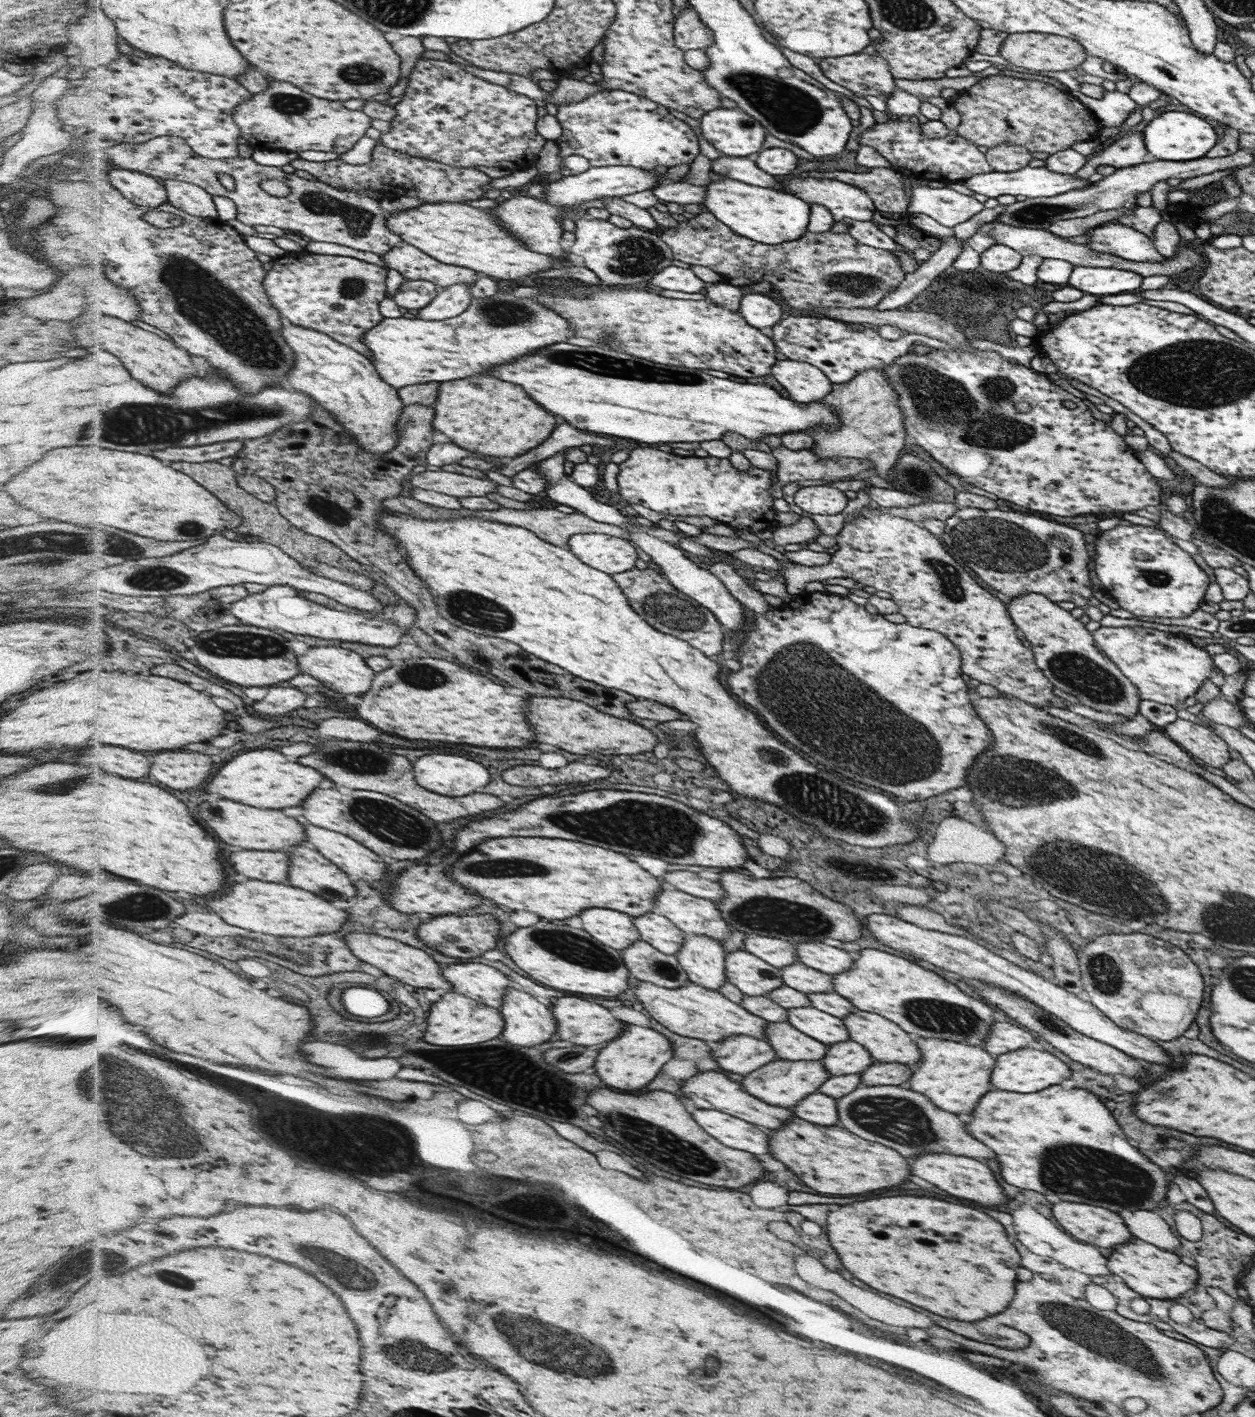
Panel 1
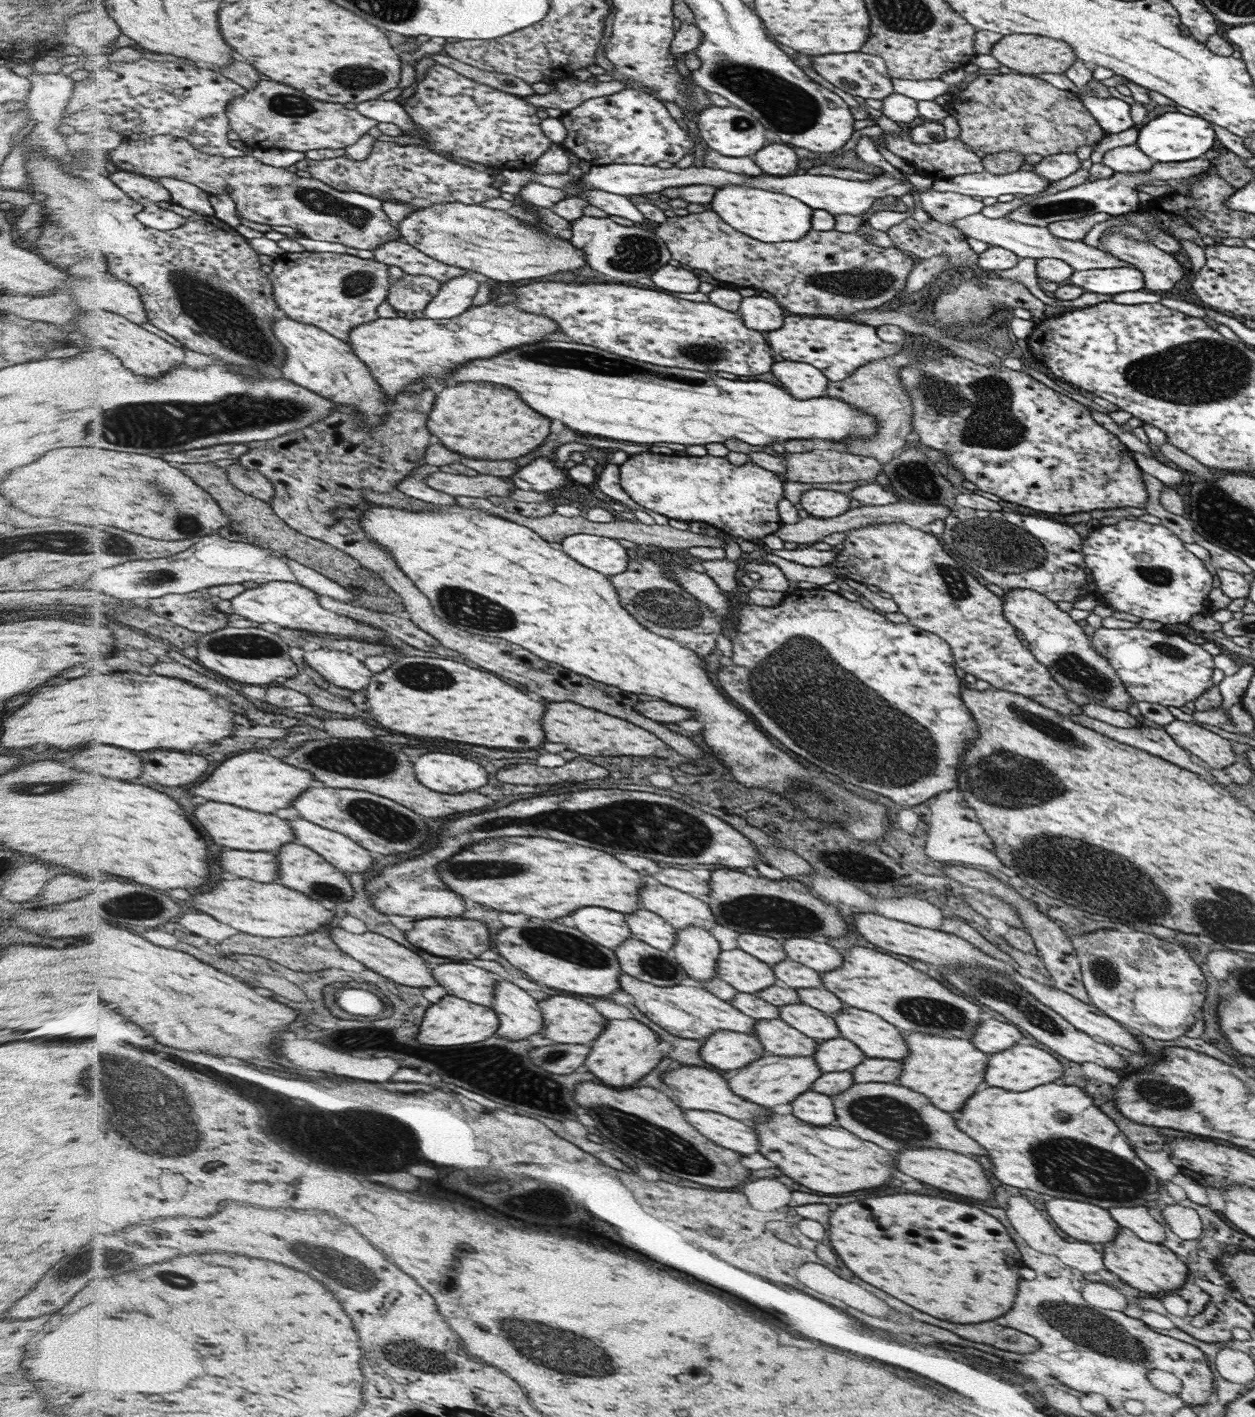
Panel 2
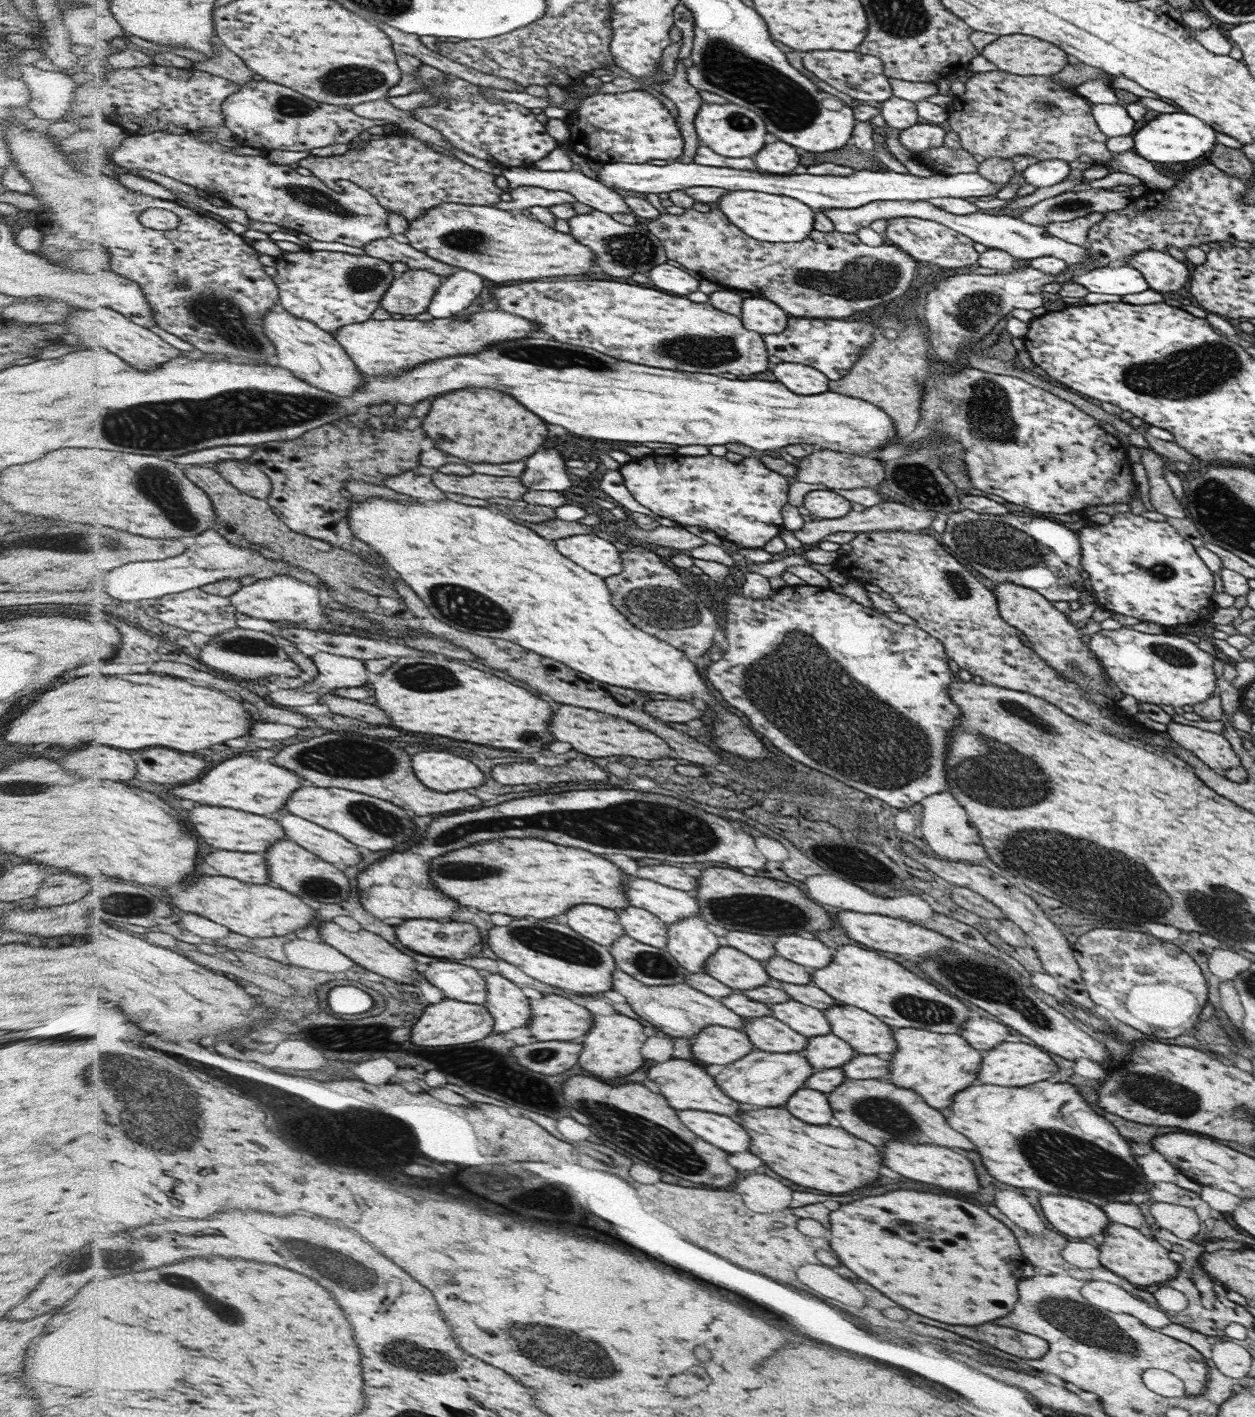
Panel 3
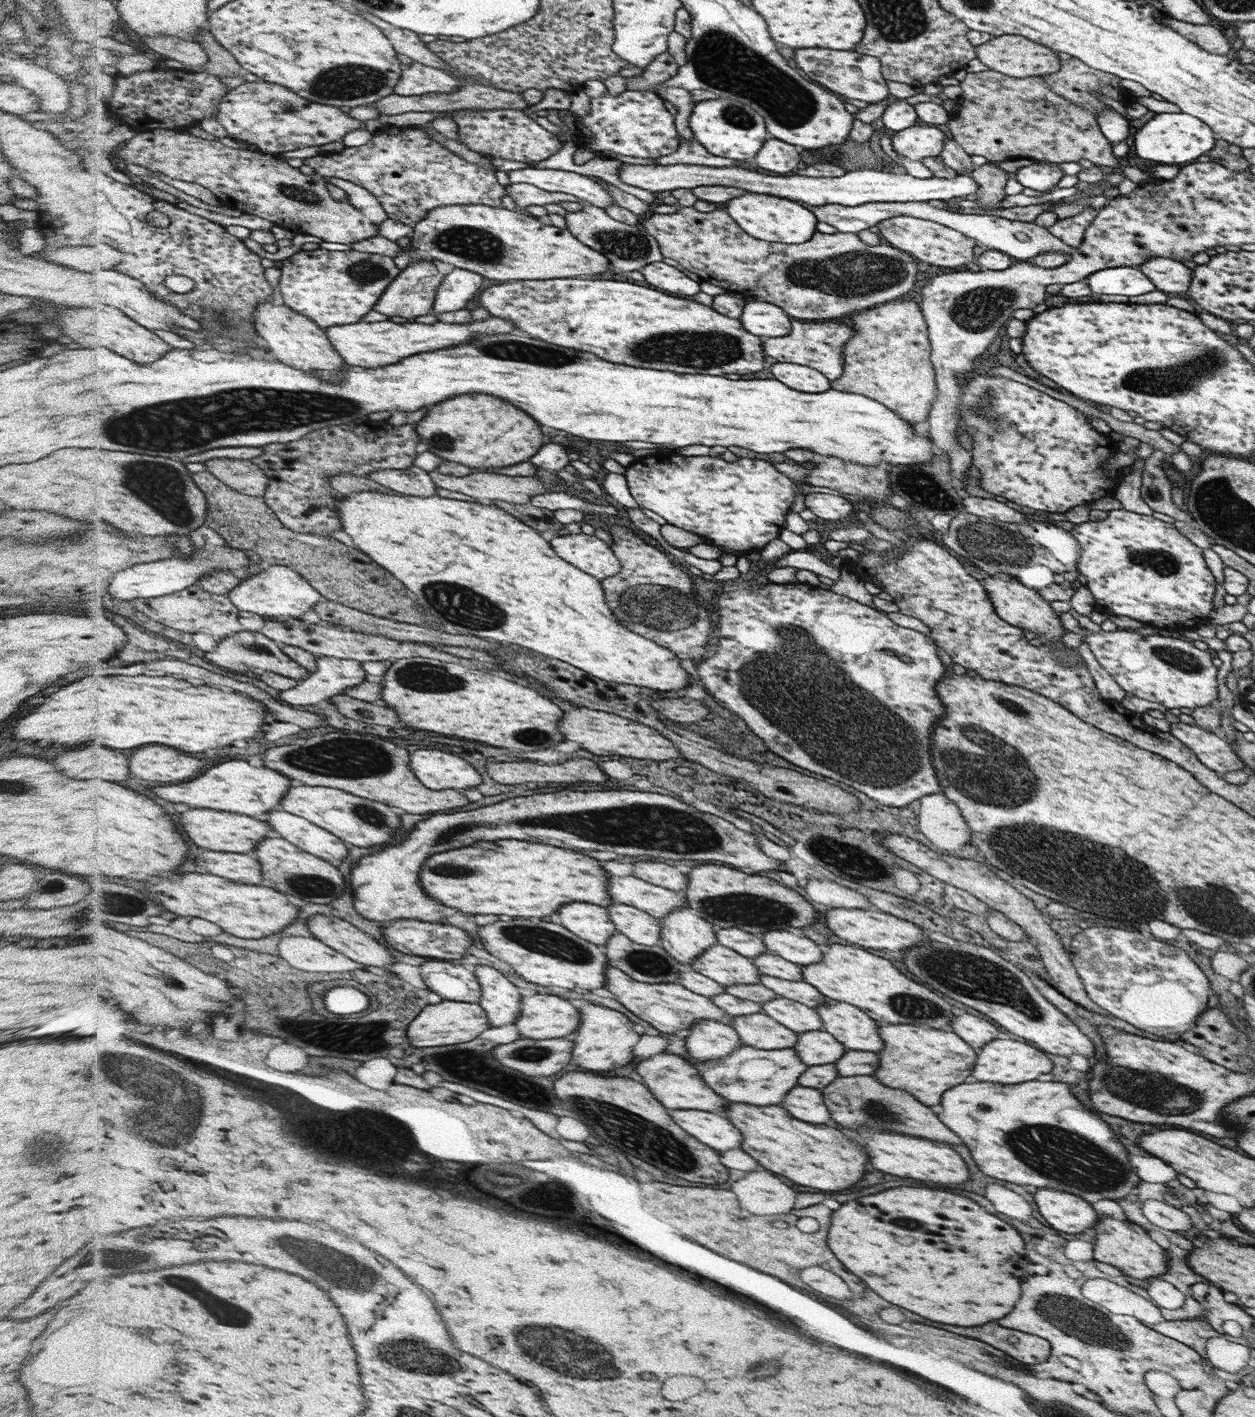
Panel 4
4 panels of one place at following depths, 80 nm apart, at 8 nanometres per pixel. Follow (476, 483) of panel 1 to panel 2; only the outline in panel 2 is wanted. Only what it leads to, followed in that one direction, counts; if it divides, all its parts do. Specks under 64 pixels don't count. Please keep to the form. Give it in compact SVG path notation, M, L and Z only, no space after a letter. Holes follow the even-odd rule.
M436 472L426 477L430 488L441 490L452 496L472 496L472 498L488 498L488 496L511 496L515 485L500 477L479 474L470 477L462 474Z

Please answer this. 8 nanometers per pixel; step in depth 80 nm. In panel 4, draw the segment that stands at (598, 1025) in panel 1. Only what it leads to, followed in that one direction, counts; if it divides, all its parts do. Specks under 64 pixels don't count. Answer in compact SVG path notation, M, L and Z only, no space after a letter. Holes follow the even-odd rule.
M537 992L524 995L523 1008L514 1026L529 1039L562 1038L572 1034L581 1022L579 1009L564 998Z

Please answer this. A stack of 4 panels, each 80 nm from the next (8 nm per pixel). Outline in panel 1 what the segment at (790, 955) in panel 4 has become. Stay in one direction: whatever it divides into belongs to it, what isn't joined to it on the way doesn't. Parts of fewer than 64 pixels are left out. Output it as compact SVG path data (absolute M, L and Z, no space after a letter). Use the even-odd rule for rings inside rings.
M818 941L795 943L795 951L801 964L830 975L846 973L856 962L853 954Z

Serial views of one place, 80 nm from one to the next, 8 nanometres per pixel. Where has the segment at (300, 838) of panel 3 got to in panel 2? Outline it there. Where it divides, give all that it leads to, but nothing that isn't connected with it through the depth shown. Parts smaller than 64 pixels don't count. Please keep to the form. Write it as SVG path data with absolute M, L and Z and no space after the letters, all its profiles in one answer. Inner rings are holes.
M305 818L289 821L297 834L296 842L312 847L344 873L364 873L374 868L372 862L375 854L340 832Z

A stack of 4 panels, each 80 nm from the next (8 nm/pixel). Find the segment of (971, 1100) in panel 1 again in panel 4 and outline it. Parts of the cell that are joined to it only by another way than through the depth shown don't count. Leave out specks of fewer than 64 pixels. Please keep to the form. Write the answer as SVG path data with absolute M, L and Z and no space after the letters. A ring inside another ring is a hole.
M880 1023L879 1027L884 1048L878 1052L879 1065L874 1077L886 1086L909 1092L920 1102L928 1102L928 1106L940 1104L942 1092L966 1082L978 1060L977 1050L954 1031L913 1024Z

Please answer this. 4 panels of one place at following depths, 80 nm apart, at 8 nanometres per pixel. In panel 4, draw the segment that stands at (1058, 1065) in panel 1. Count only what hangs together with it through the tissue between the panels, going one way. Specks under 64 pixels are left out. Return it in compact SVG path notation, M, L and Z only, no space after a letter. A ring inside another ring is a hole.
M994 1039L977 1050L978 1060L975 1062L972 1080L968 1082L1004 1082L1004 1084L1020 1084L1043 1079L1052 1070L1052 1061L1046 1052L1036 1046L1012 1039Z

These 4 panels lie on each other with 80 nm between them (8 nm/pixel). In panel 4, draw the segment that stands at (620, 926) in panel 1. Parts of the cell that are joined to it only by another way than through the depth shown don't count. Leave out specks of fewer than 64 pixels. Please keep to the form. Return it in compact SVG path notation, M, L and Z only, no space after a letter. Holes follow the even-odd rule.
M588 902L564 904L558 910L559 918L560 925L596 945L606 945L607 940L618 933L607 907L597 904L588 904Z

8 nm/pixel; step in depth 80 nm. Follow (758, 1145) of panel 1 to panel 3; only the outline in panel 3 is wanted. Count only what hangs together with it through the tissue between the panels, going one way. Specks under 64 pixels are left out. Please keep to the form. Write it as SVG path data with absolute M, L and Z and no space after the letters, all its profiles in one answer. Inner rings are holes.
M679 1110L680 1118L684 1118L684 1126L692 1128L700 1138L706 1142L712 1142L714 1146L720 1146L720 1150L728 1152L744 1152L750 1146L750 1138L746 1130L732 1122L728 1116L720 1114L708 1114L700 1110Z

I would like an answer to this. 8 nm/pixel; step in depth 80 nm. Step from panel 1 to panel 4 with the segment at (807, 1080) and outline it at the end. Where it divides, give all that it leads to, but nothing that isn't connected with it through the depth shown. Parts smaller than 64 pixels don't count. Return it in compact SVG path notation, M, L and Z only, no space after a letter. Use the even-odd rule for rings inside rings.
M742 1045L726 1056L707 1061L693 1061L693 1065L704 1074L704 1082L730 1102L746 1102L754 1106L780 1104L784 1094L799 1084L799 1076L808 1068L792 1048L760 1050L758 1047Z

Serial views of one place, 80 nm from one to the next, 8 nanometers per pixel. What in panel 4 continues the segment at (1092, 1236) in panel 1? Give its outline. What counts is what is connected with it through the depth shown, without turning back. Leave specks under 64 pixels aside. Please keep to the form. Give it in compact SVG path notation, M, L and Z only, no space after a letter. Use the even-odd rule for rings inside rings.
M1039 1188L1033 1197L1045 1224L1067 1237L1089 1232L1100 1218L1086 1199L1063 1190Z

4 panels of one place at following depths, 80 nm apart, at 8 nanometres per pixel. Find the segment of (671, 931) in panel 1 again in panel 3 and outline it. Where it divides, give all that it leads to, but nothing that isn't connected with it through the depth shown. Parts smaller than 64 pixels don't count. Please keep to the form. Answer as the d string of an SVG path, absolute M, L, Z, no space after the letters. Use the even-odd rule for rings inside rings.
M631 905L616 913L623 922L624 931L630 938L648 946L666 948L670 928L657 915Z

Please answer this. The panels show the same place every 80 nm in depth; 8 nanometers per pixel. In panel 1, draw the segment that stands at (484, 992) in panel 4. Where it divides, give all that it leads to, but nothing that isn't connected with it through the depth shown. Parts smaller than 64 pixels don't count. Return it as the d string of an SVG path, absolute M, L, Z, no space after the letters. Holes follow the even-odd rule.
M516 986L505 990L499 1010L505 1019L504 1032L500 1036L510 1044L536 1046L556 1038L552 1012Z

